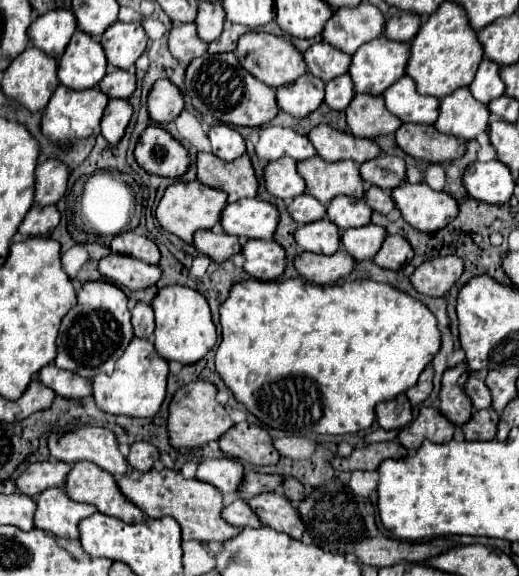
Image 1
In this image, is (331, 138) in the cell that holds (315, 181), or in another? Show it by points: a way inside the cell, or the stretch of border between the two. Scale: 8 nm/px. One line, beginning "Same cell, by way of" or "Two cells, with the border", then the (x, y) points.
Two cells, with the border (317, 155), (321, 156), (324, 160), (327, 160), (328, 162), (337, 162), (340, 160), (352, 159), (357, 165), (359, 165)

